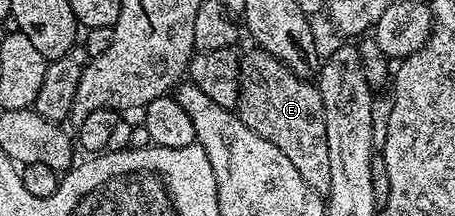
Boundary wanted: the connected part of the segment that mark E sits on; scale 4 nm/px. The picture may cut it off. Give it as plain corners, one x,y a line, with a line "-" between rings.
256,47
250,48
249,54
241,57
241,74
239,75
239,99
235,110
238,117
255,135
267,139
267,143
275,143
291,163
295,163
295,171
303,175
307,187
325,195
331,187
330,154
327,152
327,130
324,123
323,99
320,91
312,80
295,75
291,67
279,63
275,55

